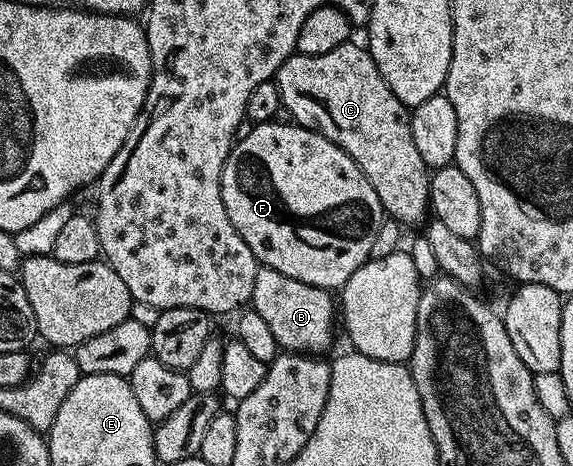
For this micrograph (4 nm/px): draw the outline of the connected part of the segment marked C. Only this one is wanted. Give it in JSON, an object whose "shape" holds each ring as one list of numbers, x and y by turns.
{"shape":[[353,41,345,42,340,48,332,48,332,52,324,52,320,56,293,53,278,69,276,81,282,97,282,104,287,114,299,126,315,126,319,134,332,140,364,172,364,176,376,188,382,201,383,211,403,227,427,217,430,200,430,174,420,160,420,152,412,141,410,127,410,110,396,100,392,88,384,84,384,76,380,76,380,68,372,60,369,49,365,45,354,46]]}

